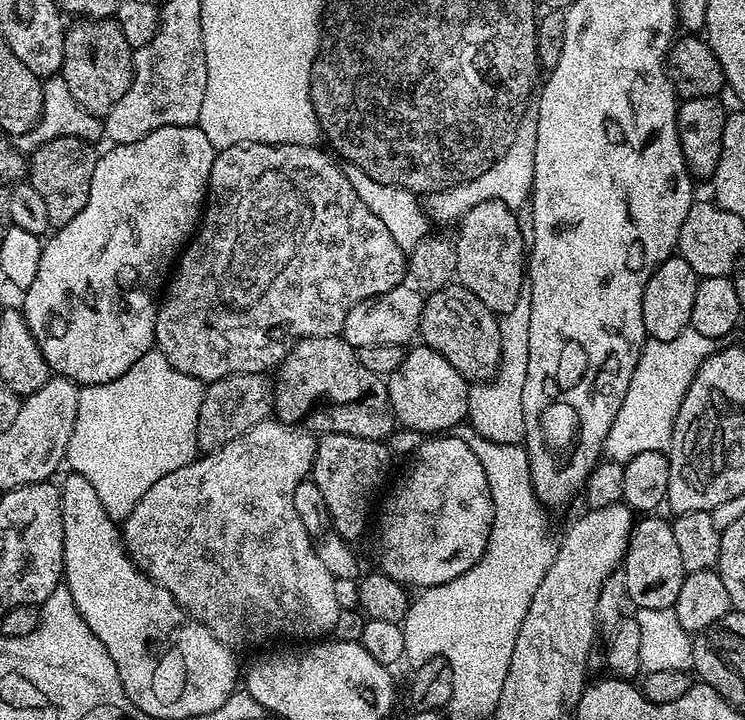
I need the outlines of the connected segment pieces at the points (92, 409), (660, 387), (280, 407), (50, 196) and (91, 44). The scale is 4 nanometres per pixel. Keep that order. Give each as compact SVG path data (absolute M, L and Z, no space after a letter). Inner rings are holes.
M158 350L142 354L113 381L86 384L80 388L78 418L74 418L74 434L70 434L66 464L72 467L69 469L75 475L86 478L86 482L94 486L98 499L102 501L102 510L106 510L111 520L125 520L134 506L138 506L142 494L146 494L158 478L166 478L166 474L174 474L174 470L182 470L182 466L197 459L196 431L204 390L201 381L190 378L190 374L182 374L182 370L174 370L166 354Z
M689 326L678 334L678 338L670 338L670 342L648 340L640 349L638 366L634 366L630 386L626 390L626 398L622 398L622 406L614 418L614 426L610 426L610 434L604 443L603 455L617 460L620 466L627 464L634 454L642 454L645 450L658 450L667 453L672 447L672 431L678 418L678 410L682 406L682 398L686 398L686 390L690 390L690 382L694 382L696 371L710 358L718 347L717 341L706 338L706 334L698 334Z
M306 336L297 339L289 347L275 369L274 387L272 389L272 407L275 419L281 424L295 424L313 434L341 432L367 440L387 441L392 427L398 421L392 415L392 407L388 401L388 386L385 377L374 374L374 370L366 370L362 362L358 362L356 349L338 336Z
M58 137L30 153L26 164L26 180L44 199L53 229L66 226L66 222L74 222L74 218L82 214L82 206L86 206L90 198L90 178L94 178L94 166L98 159L98 152L94 149L91 143L82 138Z
M80 18L72 23L67 25L64 34L62 77L74 100L90 114L103 118L118 106L118 98L122 98L130 86L134 50L115 19Z

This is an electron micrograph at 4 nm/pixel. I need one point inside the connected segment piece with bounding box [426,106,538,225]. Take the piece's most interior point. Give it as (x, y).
(510, 179)

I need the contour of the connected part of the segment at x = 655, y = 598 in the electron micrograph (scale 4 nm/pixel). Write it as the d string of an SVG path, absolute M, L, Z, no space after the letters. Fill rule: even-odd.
M648 514L635 521L622 571L626 594L636 608L662 610L675 605L686 573L678 541L674 539L674 530L667 519L664 521L660 514Z

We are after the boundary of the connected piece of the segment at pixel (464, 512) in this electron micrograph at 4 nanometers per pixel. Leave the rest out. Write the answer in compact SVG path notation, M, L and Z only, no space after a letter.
M450 434L425 440L412 460L412 469L404 476L400 493L390 497L380 512L379 571L412 590L433 588L466 574L482 558L492 529L490 486L486 486L486 470L482 470L474 450Z

